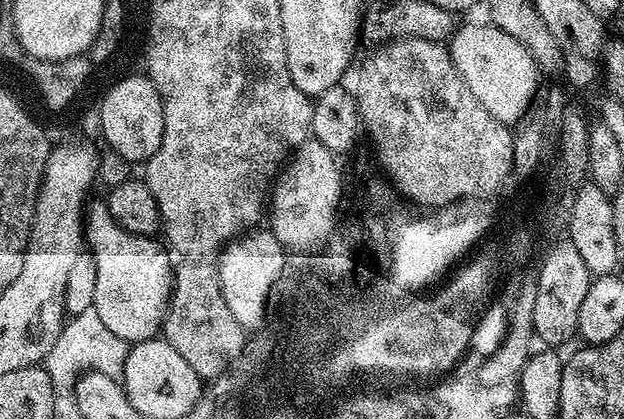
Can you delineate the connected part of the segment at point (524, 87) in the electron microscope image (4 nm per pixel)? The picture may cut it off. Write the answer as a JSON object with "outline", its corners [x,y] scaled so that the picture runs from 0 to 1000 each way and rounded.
{"outline":[[[742,55],[721,88],[720,119],[740,186],[752,198],[753,215],[790,282],[814,303],[840,286],[864,212],[864,146],[843,110],[822,84],[813,81],[798,57]]]}

